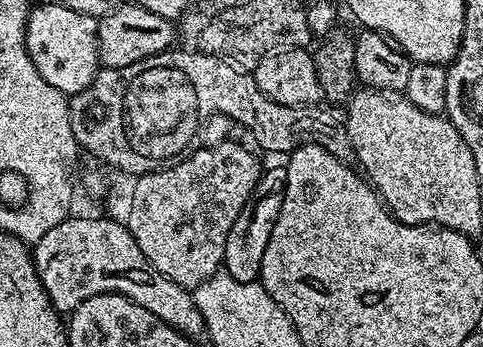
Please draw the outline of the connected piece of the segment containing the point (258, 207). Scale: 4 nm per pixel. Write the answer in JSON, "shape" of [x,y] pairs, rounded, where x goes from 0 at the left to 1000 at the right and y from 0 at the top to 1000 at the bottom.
{"shape":[[[592,484],[561,487],[542,501],[528,533],[528,550],[509,597],[482,631],[482,654],[474,654],[474,689],[466,689],[460,772],[491,816],[516,816],[536,807],[540,746],[549,746],[549,712],[557,712],[557,677],[565,677],[565,643],[573,643],[573,620],[582,608],[586,553],[590,550]]]}

